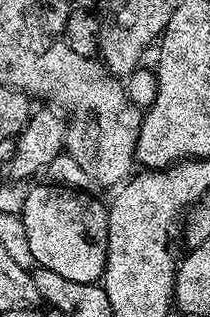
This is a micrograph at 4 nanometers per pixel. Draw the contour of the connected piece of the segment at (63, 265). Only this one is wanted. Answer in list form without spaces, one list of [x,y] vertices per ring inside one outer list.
[[[57,183],[49,184],[32,186],[20,209],[34,264],[48,271],[56,271],[56,275],[64,275],[64,279],[73,279],[75,283],[93,285],[106,269],[107,206],[89,197],[89,192]]]

